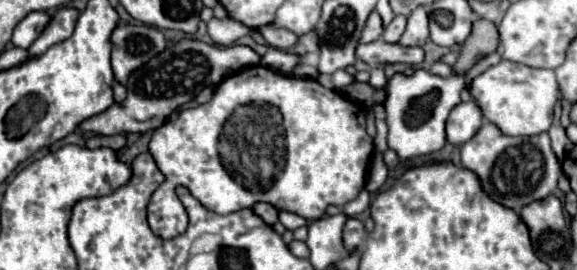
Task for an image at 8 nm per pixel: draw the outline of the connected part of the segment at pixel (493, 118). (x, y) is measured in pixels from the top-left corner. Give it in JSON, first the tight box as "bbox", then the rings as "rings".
{"bbox":[468,61,558,135],"rings":[[[500,61],[474,77],[468,93],[480,105],[482,115],[508,135],[536,135],[548,131],[558,101],[556,75],[552,69],[532,69],[512,61]]]}

